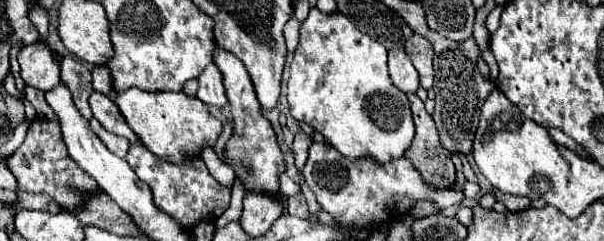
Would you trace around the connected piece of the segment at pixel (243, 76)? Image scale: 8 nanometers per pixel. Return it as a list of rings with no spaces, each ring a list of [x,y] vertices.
[[[215,47],[213,61],[219,67],[219,71],[223,73],[223,83],[227,89],[227,97],[229,97],[229,105],[231,105],[231,113],[233,113],[233,123],[235,123],[233,135],[227,139],[227,143],[223,147],[221,161],[227,163],[235,171],[235,177],[243,183],[245,191],[261,191],[261,193],[271,195],[275,199],[281,199],[285,203],[287,197],[281,193],[281,185],[279,185],[279,175],[285,173],[283,151],[279,149],[277,135],[271,127],[271,123],[261,113],[261,105],[257,101],[257,95],[251,85],[251,77],[247,73],[247,69],[241,65],[241,61],[233,53],[219,49],[219,47]]]

